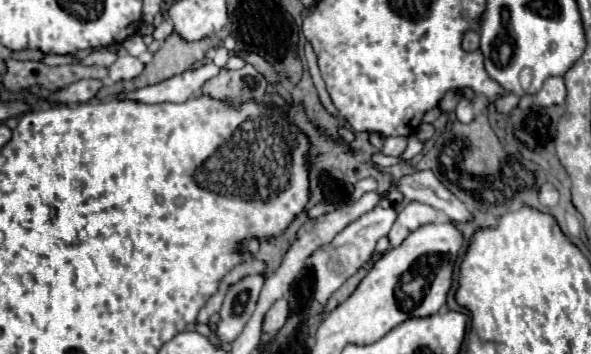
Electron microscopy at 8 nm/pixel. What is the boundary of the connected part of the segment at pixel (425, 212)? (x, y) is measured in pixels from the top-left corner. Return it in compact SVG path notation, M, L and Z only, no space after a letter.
M410 202L408 206L404 206L400 210L400 214L398 214L398 218L396 218L396 222L394 222L394 226L392 226L390 234L388 234L390 246L392 248L400 246L400 242L404 242L404 238L412 230L416 230L416 228L420 228L424 224L438 222L438 220L440 220L438 210L434 210L434 208L426 206L426 204L420 204L420 202Z

